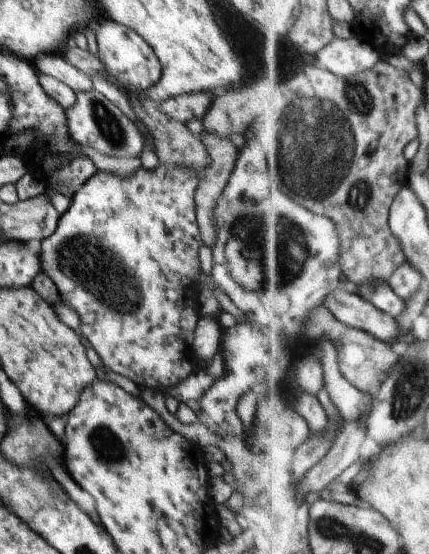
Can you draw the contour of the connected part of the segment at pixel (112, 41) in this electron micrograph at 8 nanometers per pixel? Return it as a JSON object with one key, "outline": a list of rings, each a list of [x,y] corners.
{"outline":[[[105,17],[94,28],[97,56],[104,64],[104,69],[118,85],[145,90],[151,88],[160,77],[161,65],[150,46],[134,30]]]}

